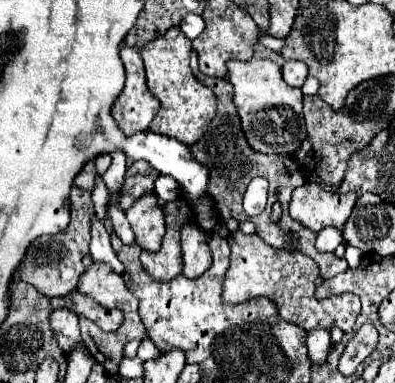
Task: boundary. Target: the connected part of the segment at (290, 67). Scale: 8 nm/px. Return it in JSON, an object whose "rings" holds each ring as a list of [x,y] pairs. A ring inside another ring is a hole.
{"rings":[[[286,61],[282,67],[282,75],[288,85],[302,87],[302,83],[308,75],[308,67],[306,67],[306,63],[300,63],[300,61]]]}

